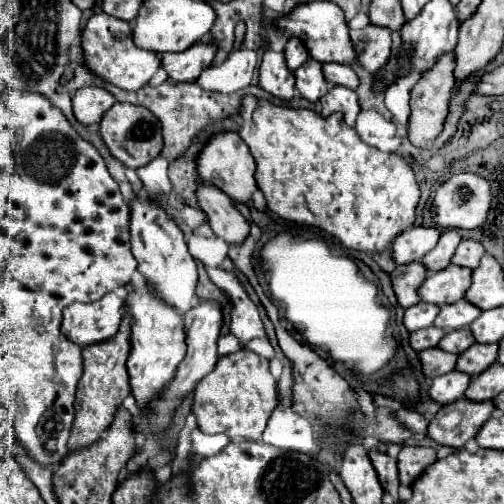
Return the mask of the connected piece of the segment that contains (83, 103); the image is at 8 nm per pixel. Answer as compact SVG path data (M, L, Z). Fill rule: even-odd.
M80 88L72 98L72 110L80 124L98 124L104 112L114 104L114 96L104 88Z

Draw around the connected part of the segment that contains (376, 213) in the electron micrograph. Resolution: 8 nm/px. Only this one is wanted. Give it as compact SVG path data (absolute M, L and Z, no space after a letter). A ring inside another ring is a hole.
M246 96L240 116L244 122L238 134L256 160L256 184L266 196L268 208L280 218L298 226L320 228L338 238L346 248L370 254L384 252L396 236L414 226L420 188L412 168L398 154L386 154L364 144L356 130L346 126L342 114L322 118L312 110L290 110L274 106L268 100L258 102L254 96Z

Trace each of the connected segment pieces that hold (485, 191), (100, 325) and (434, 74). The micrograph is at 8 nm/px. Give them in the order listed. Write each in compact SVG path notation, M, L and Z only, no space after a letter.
M470 172L454 174L448 182L444 182L436 190L436 196L434 196L436 216L434 216L434 220L446 228L466 228L466 230L478 228L480 224L484 224L490 204L492 204L492 190L490 190L488 180L484 180L478 174L470 174Z
M110 292L92 304L72 302L62 310L62 334L78 346L104 342L118 332L124 300Z
M444 54L438 58L436 66L424 74L424 78L418 80L418 84L410 92L410 120L408 120L408 138L416 148L428 148L432 140L438 138L438 134L444 128L444 118L448 114L448 102L452 98L454 90L454 54Z

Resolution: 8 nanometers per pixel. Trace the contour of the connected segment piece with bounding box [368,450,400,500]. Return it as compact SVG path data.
M370 450L368 452L370 460L372 460L372 466L378 474L378 480L384 488L384 492L388 492L392 498L398 500L398 488L400 488L400 482L398 482L398 468L396 468L396 460L390 458L388 454L382 454L378 450Z

